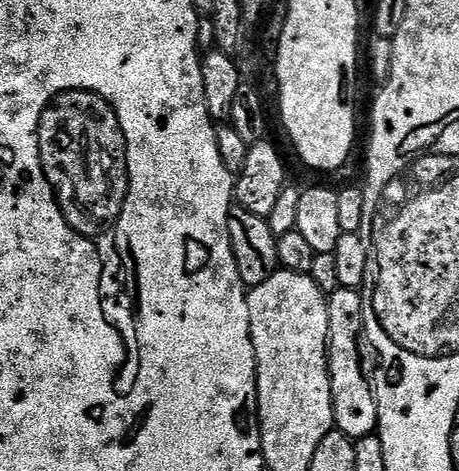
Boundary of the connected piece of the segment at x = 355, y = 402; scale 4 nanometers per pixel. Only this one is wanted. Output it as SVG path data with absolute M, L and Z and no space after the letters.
M338 288L328 296L334 428L355 442L363 440L365 436L373 436L378 431L378 403L368 376L366 380L366 372L362 369L362 352L358 349L358 339L362 336L366 316L368 320L368 304L362 301L362 294L356 288Z

